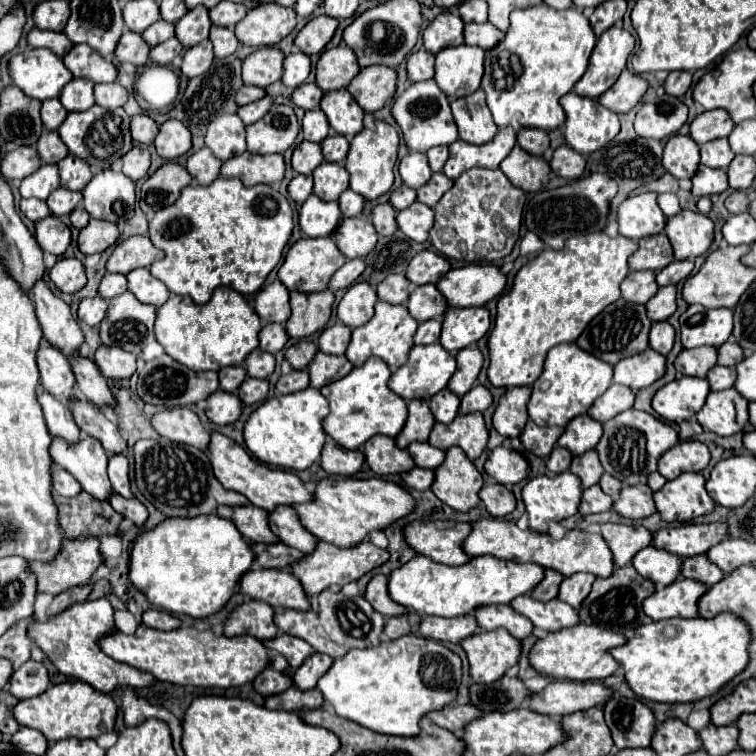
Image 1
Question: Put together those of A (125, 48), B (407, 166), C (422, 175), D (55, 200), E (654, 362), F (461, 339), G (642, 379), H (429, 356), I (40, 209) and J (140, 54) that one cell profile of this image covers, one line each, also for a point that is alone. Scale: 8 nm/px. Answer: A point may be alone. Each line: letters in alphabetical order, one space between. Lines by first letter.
A J
B C
D
E G
F
H
I

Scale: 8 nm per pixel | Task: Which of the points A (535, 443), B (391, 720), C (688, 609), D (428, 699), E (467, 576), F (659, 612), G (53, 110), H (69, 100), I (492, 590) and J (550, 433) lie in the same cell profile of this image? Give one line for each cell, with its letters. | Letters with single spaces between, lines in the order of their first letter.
A J
B D
C F
E I
G
H

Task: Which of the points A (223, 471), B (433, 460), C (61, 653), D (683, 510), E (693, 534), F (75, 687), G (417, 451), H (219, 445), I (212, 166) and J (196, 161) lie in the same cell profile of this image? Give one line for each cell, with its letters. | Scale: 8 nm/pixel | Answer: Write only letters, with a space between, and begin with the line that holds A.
A H
B G
C
D
E
F
I J

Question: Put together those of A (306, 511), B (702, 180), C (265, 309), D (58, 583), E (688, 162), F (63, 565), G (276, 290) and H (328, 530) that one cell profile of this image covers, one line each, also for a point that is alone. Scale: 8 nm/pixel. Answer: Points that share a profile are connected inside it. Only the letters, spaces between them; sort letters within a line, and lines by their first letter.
A H
B
C G
D F
E

